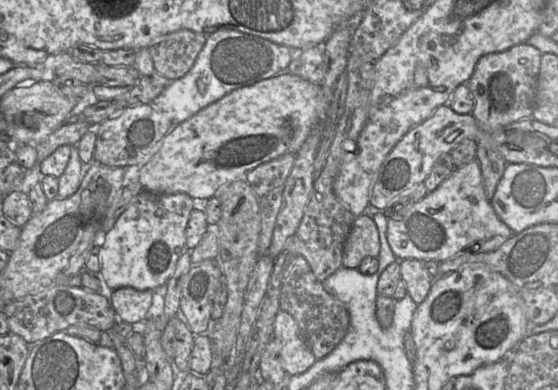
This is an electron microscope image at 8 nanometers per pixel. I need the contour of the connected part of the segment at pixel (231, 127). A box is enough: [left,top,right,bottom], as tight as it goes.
[140,71,330,199]

